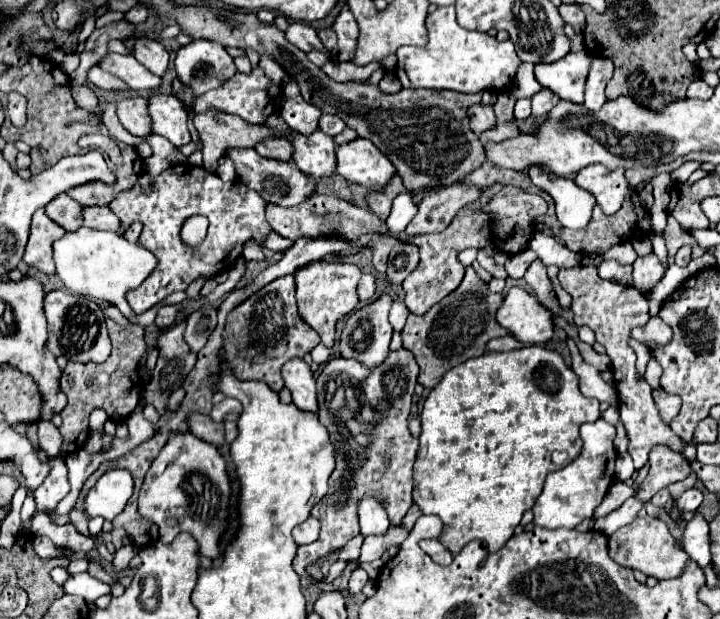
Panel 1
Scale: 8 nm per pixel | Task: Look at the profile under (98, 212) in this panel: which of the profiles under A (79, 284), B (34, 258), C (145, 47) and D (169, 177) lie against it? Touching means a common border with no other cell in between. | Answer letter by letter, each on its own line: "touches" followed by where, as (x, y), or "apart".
A: touches (102, 229)
B: apart
C: apart
D: touches (116, 217)

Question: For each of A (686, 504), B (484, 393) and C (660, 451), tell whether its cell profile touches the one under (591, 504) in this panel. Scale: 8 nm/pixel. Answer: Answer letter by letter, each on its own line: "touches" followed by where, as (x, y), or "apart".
A: apart
B: touches (569, 461)
C: apart

